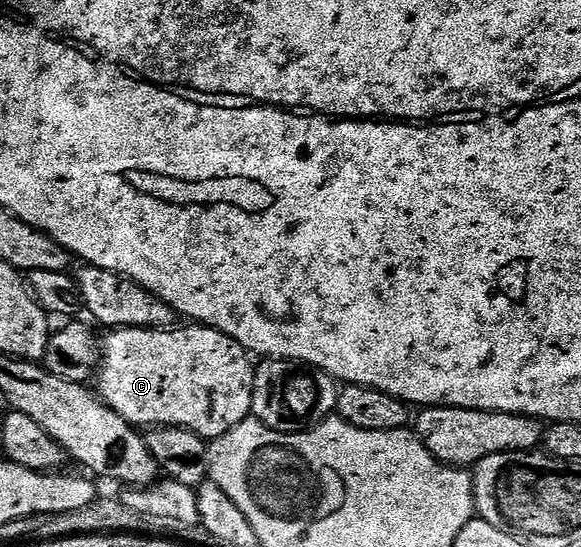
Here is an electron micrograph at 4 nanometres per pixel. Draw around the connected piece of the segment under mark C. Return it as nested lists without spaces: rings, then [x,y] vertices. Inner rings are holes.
[[[183,326],[172,330],[110,329],[103,338],[96,393],[134,428],[180,426],[206,440],[221,438],[250,417],[254,359],[235,339],[211,326]]]

